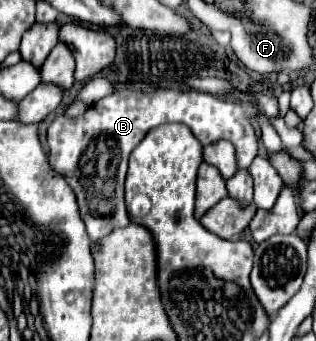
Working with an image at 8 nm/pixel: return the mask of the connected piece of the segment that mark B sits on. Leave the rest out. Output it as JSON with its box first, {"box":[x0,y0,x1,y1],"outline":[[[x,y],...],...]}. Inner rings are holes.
{"box":[49,89,258,241],"outline":[[[157,89],[153,95],[133,91],[113,93],[91,105],[81,117],[73,119],[59,115],[49,125],[49,161],[75,191],[89,239],[99,241],[111,231],[131,223],[123,197],[127,159],[133,147],[147,135],[149,129],[163,123],[185,123],[203,145],[219,139],[231,141],[237,149],[237,167],[249,167],[258,153],[252,119],[257,119],[257,114],[249,105],[225,101],[221,97],[199,91],[185,93],[175,89]]]}

